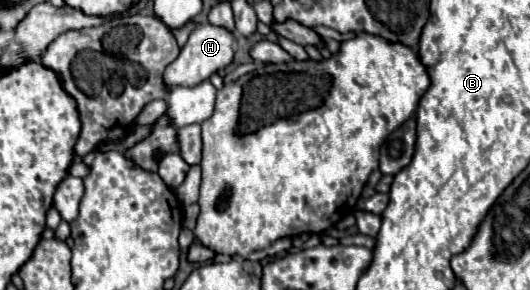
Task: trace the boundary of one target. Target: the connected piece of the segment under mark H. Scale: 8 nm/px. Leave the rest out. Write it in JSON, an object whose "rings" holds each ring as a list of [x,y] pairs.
{"rings":[[[202,23],[198,25],[186,45],[182,47],[180,55],[176,57],[176,61],[172,61],[168,67],[166,67],[166,73],[164,73],[164,81],[166,81],[166,91],[172,91],[174,87],[194,87],[206,79],[210,79],[210,75],[214,75],[216,71],[224,69],[226,65],[232,63],[232,57],[234,57],[234,35],[230,31],[226,31],[224,27],[214,27],[210,23]]]}

